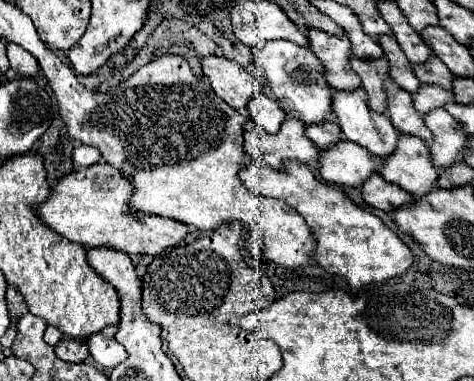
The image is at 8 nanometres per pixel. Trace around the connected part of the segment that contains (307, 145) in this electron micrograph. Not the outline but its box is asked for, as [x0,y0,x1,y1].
[243,120,319,168]

